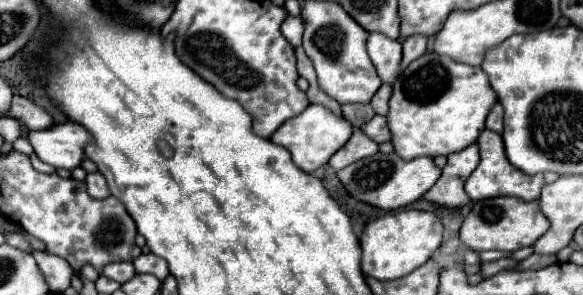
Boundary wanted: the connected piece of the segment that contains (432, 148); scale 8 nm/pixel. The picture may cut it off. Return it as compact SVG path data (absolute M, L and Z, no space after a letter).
M434 51L424 53L416 61L412 61L400 77L392 85L394 93L390 99L390 111L388 111L388 127L392 131L392 143L394 151L402 159L414 159L414 157L436 157L436 155L450 155L454 151L460 151L472 143L476 143L478 135L484 131L484 121L492 109L492 105L498 101L496 93L488 85L488 75L480 67L470 67L464 63L456 63L450 57L438 55Z

